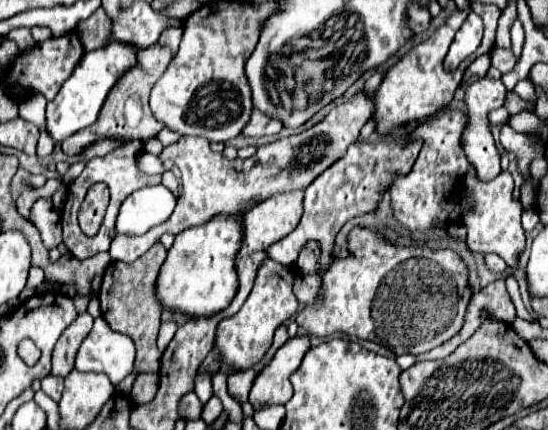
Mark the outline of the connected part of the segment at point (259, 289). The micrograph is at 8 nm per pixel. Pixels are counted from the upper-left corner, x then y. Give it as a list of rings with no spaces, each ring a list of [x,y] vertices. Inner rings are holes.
[[[273,258],[263,260],[255,284],[251,288],[251,294],[241,306],[241,310],[231,318],[221,320],[221,324],[217,326],[217,340],[213,348],[217,350],[221,364],[227,364],[231,370],[247,370],[265,356],[265,352],[271,348],[277,326],[289,320],[299,308],[297,298],[293,294],[295,276],[297,276],[295,266],[287,268],[283,264],[277,264]]]

